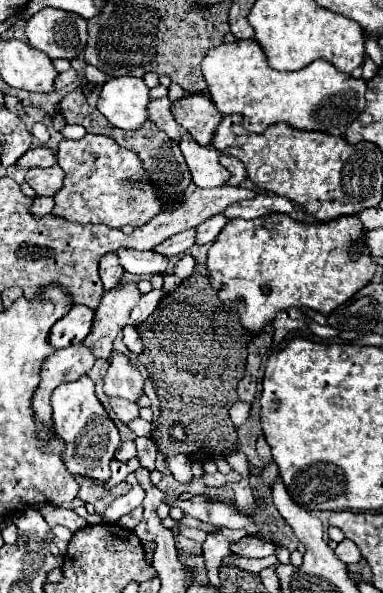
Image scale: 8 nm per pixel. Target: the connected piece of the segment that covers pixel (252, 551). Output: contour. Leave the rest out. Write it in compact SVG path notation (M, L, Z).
M243 537L237 543L231 543L231 551L241 557L269 557L275 553L275 545L255 537Z

